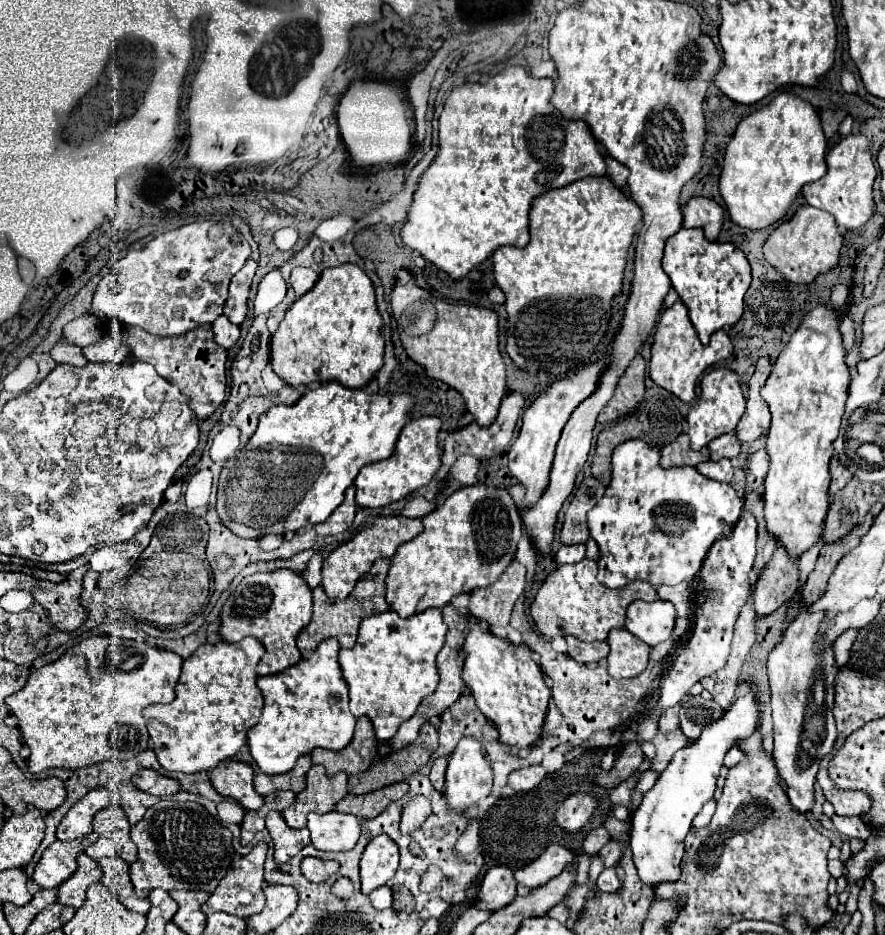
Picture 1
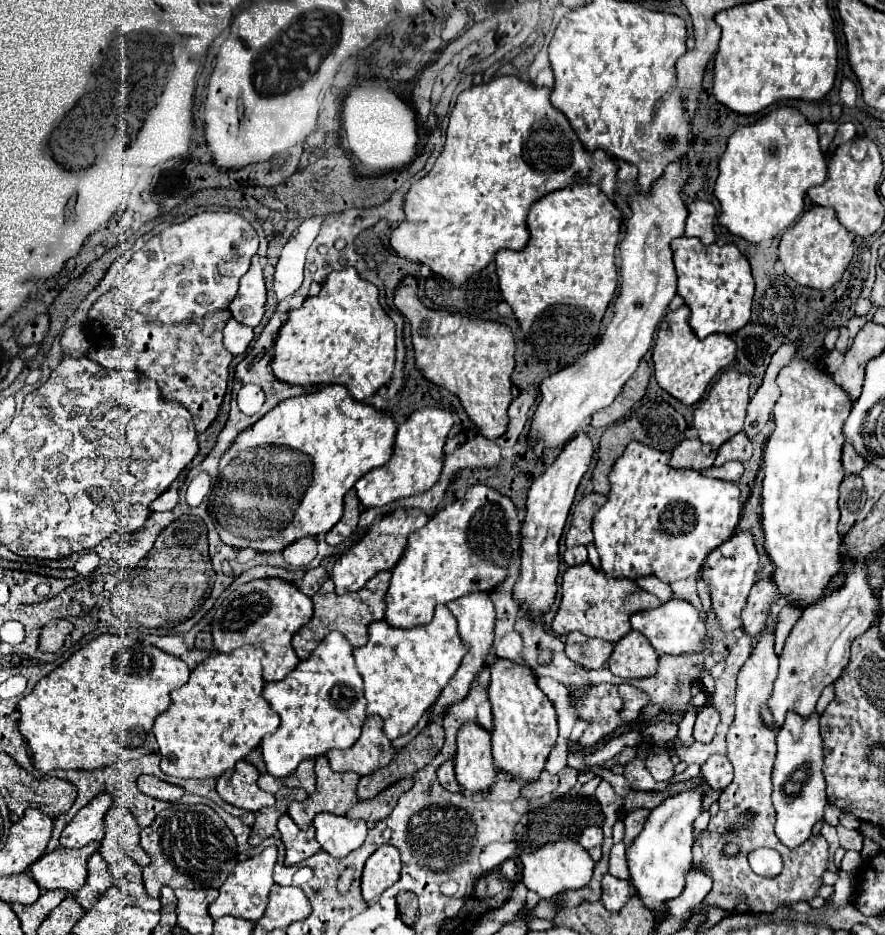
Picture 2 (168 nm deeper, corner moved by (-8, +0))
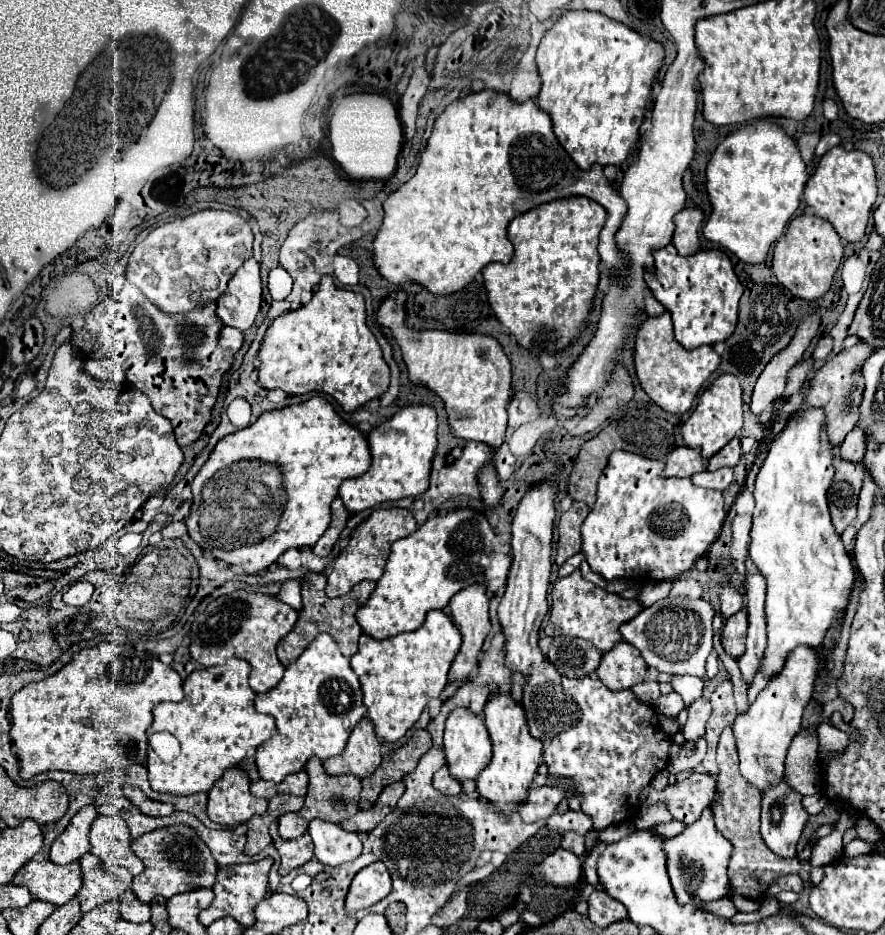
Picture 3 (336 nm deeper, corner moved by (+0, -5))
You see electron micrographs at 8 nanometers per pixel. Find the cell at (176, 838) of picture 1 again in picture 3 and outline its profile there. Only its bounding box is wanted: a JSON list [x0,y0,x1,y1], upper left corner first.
[131,823,217,903]

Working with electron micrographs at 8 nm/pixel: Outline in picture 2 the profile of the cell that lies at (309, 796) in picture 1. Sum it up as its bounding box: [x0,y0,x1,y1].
[287,756,359,828]

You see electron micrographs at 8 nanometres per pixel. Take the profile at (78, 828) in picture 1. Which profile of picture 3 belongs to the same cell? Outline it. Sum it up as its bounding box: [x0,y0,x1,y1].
[49,805,97,865]

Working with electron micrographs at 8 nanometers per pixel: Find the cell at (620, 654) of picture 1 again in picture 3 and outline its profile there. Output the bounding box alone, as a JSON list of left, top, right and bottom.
[597,641,647,691]

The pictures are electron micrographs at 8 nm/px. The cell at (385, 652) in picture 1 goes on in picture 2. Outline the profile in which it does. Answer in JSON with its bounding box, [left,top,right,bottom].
[353,604,467,740]

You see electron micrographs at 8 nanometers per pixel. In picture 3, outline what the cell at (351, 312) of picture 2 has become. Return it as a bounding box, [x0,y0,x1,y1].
[259,275,390,411]

